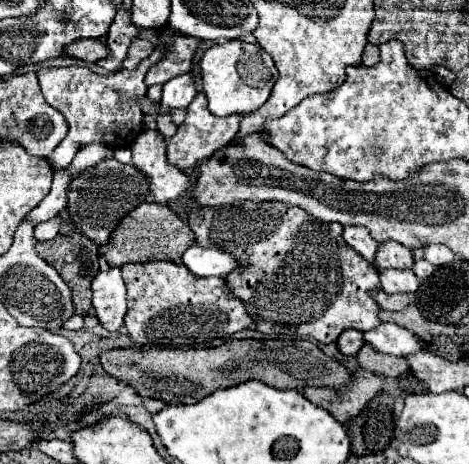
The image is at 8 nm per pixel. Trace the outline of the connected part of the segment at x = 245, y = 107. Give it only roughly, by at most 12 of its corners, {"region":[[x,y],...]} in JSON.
{"region":[[240,39],[206,49],[208,107],[246,115],[278,79],[272,57]]}

